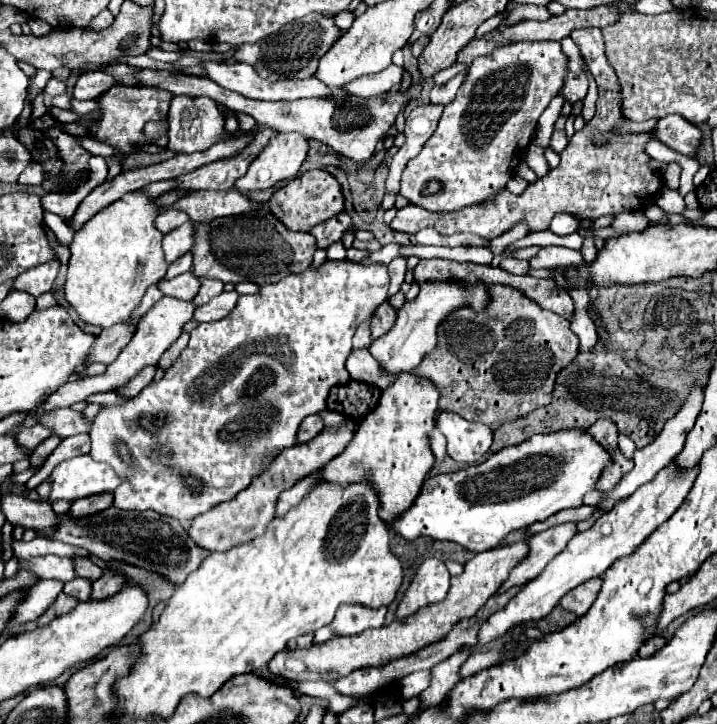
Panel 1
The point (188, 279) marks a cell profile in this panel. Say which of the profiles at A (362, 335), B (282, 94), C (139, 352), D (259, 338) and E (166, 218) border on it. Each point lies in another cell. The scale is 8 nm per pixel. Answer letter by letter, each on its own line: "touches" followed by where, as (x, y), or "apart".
A: apart
B: apart
C: touches (178, 298)
D: apart
E: apart

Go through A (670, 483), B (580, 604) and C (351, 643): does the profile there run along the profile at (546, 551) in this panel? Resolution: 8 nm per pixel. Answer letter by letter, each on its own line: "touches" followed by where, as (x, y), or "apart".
A: touches (549, 562)
B: apart
C: touches (514, 567)

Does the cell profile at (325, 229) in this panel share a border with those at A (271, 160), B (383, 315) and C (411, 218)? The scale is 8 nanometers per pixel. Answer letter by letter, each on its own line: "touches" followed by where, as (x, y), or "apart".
A: apart
B: apart
C: apart

